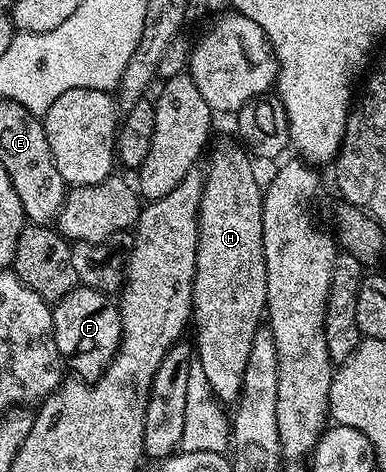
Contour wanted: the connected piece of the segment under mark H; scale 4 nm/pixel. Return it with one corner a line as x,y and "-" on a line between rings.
220,141
217,145
215,142
206,157
208,169
203,170
204,190
200,200
200,234
192,284
194,329
196,325
194,357
202,363
202,371
206,371
206,383
210,383
212,394
221,403
239,402
242,379
246,371
246,359
250,359
250,343
254,343
256,330
261,328
262,316
268,304
266,259
262,247
264,194
262,185
256,182
256,173
252,170
253,158
246,152
243,144
233,141

